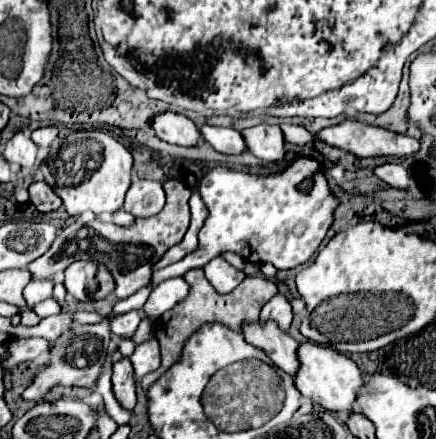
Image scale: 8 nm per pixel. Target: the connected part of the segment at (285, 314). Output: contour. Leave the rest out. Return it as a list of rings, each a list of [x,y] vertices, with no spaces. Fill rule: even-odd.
[[[276,294],[270,302],[264,304],[260,312],[260,322],[268,322],[268,320],[274,320],[282,332],[288,332],[290,322],[292,322],[292,308],[286,296]]]

